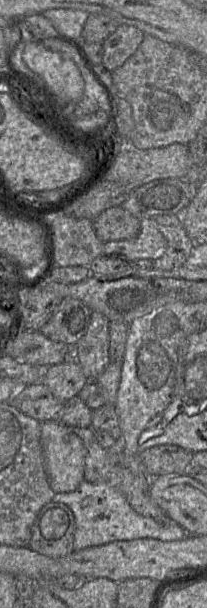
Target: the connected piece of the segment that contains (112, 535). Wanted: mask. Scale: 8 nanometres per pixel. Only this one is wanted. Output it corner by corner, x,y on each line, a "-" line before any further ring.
83,480
75,491
55,493
52,501
66,504
74,514
74,550
142,538
174,541
190,535
171,519
157,522
151,517
137,513
121,491
105,483
93,484

